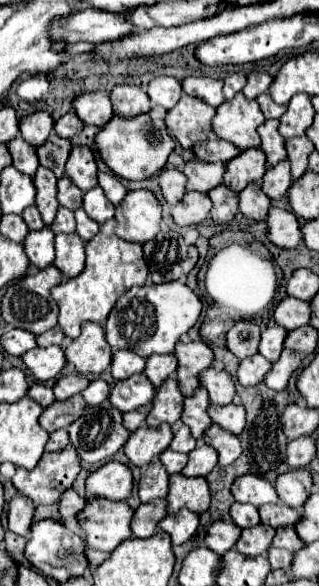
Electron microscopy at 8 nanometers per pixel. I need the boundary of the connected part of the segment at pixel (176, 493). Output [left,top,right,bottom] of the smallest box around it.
[168,473,210,513]

